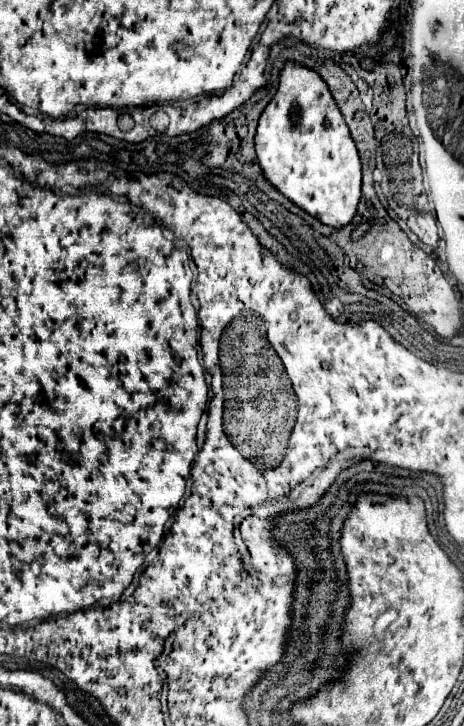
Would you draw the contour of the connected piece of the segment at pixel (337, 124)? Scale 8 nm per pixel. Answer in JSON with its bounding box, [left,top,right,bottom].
[256,60,362,228]

